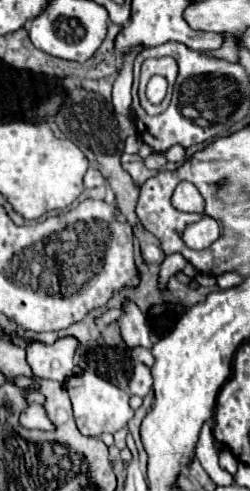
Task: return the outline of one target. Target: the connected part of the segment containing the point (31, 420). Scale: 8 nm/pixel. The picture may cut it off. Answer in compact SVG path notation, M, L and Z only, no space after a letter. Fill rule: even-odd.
M30 404L22 414L20 414L20 426L30 428L30 430L54 430L56 426L50 422L46 410L42 404Z

